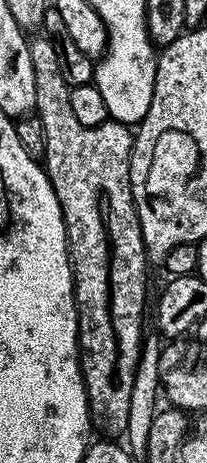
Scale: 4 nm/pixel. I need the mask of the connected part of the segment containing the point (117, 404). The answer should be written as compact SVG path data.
M44 34L34 35L29 40L29 49L31 67L35 70L35 115L43 122L43 134L47 138L43 167L55 190L55 198L59 198L65 237L69 239L73 293L77 299L77 351L89 399L89 418L92 427L101 431L98 433L109 438L121 438L127 430L131 386L135 386L135 372L141 357L141 315L145 312L147 253L131 186L134 133L130 125L113 118L99 126L83 126L71 111L70 87L63 78L63 70L59 70L59 58L52 40Z

